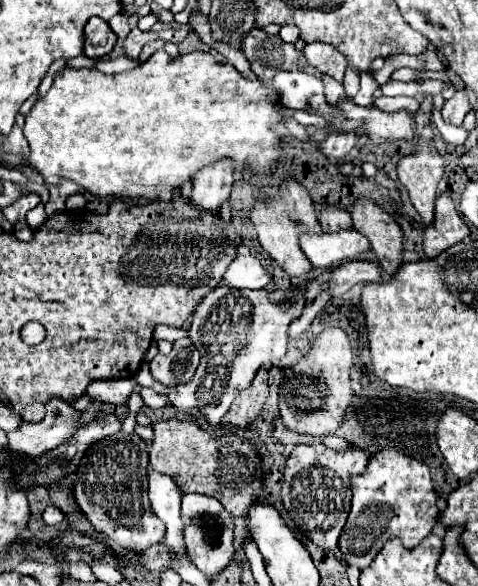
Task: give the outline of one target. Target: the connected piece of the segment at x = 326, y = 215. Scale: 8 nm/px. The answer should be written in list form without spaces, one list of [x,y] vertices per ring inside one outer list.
[[[319,203],[319,223],[323,231],[337,231],[341,227],[351,227],[349,211],[339,209],[341,207],[325,207],[325,203]]]

